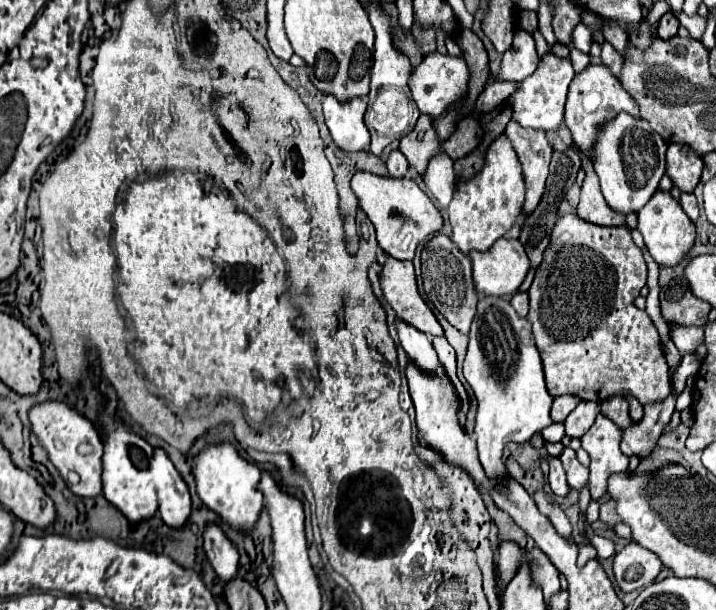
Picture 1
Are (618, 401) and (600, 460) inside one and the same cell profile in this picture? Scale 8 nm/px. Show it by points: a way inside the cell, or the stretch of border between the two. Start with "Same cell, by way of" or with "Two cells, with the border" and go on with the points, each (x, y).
Two cells, with the border (600, 413), (607, 416), (609, 420), (612, 420), (622, 431)

